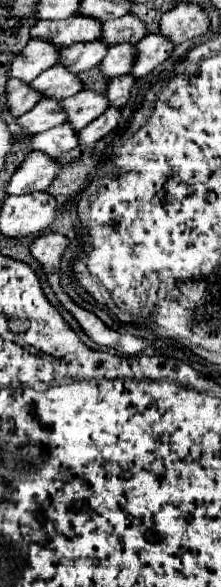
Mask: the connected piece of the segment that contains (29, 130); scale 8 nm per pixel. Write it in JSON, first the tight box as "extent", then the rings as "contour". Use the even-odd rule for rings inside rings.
{"extent":[18,100,66,136],"contour":[[[40,100],[30,112],[26,112],[24,116],[18,118],[18,126],[24,130],[24,136],[34,136],[38,132],[44,132],[48,128],[54,128],[58,124],[62,124],[66,120],[64,112],[58,112],[58,100]]]}

